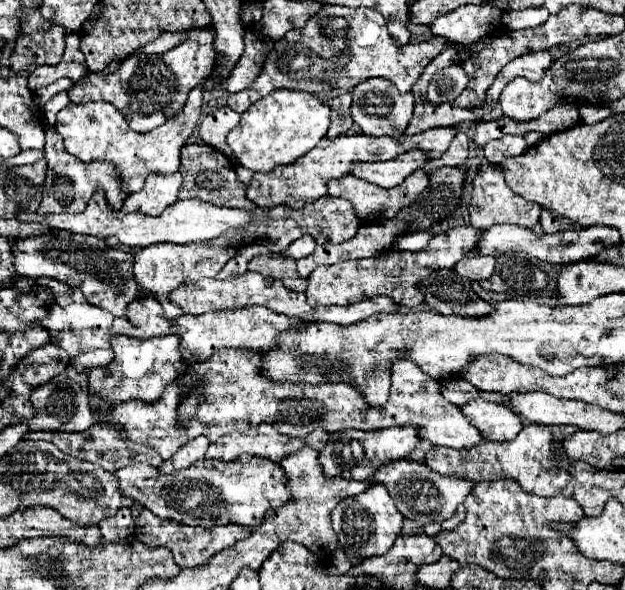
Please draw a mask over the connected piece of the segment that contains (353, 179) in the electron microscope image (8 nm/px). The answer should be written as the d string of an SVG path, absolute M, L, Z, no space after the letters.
M417 170L399 188L389 188L389 190L377 188L375 184L369 184L367 180L357 178L357 176L345 176L341 180L331 180L329 182L329 194L349 200L357 208L357 216L361 216L361 220L377 220L377 218L393 218L393 216L397 216L397 212L407 208L411 202L415 202L417 196L427 186L429 186L429 176L423 170Z

